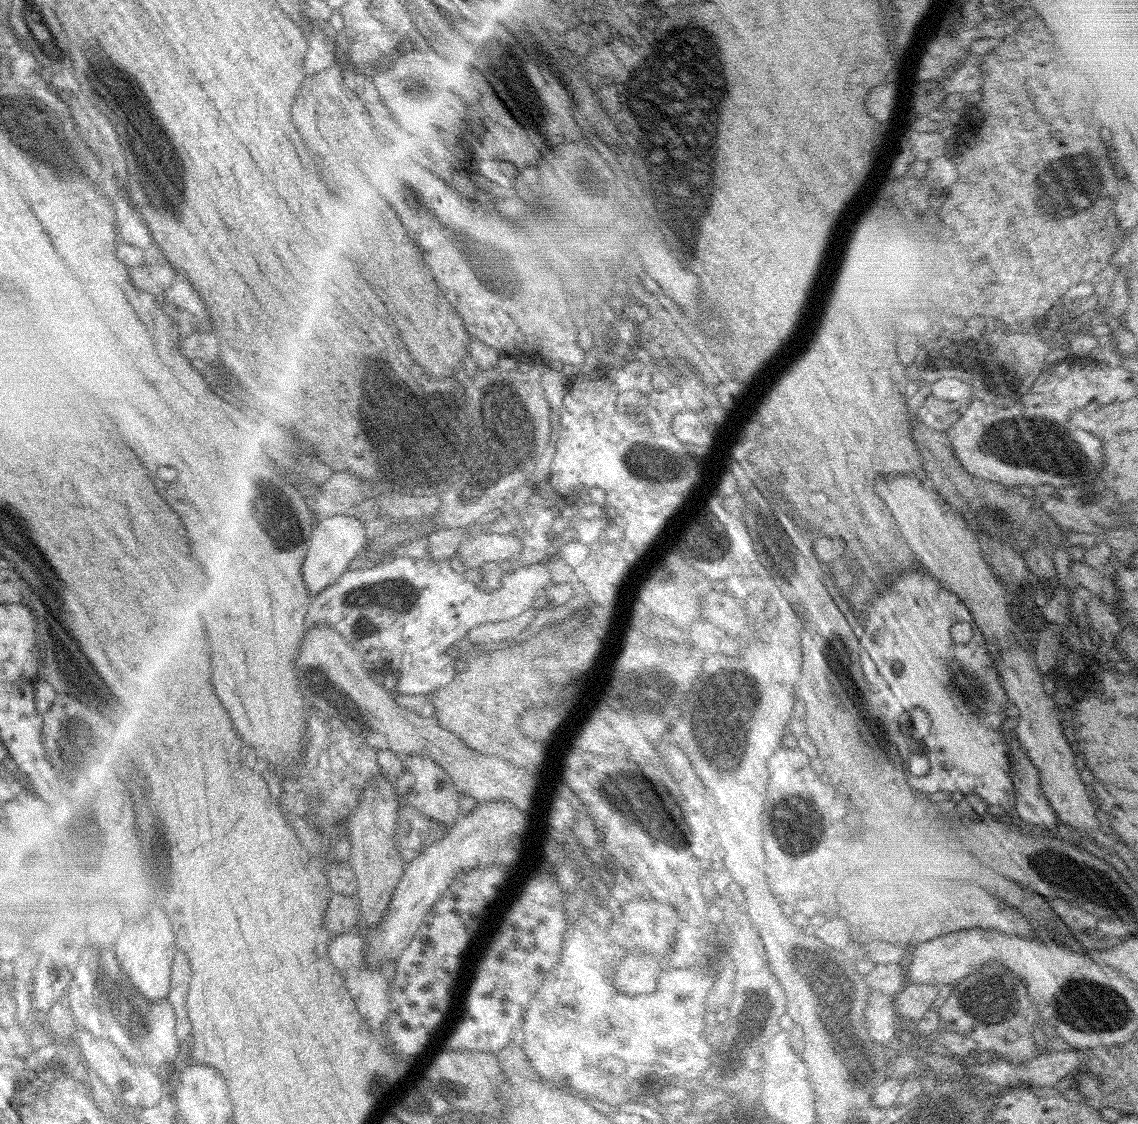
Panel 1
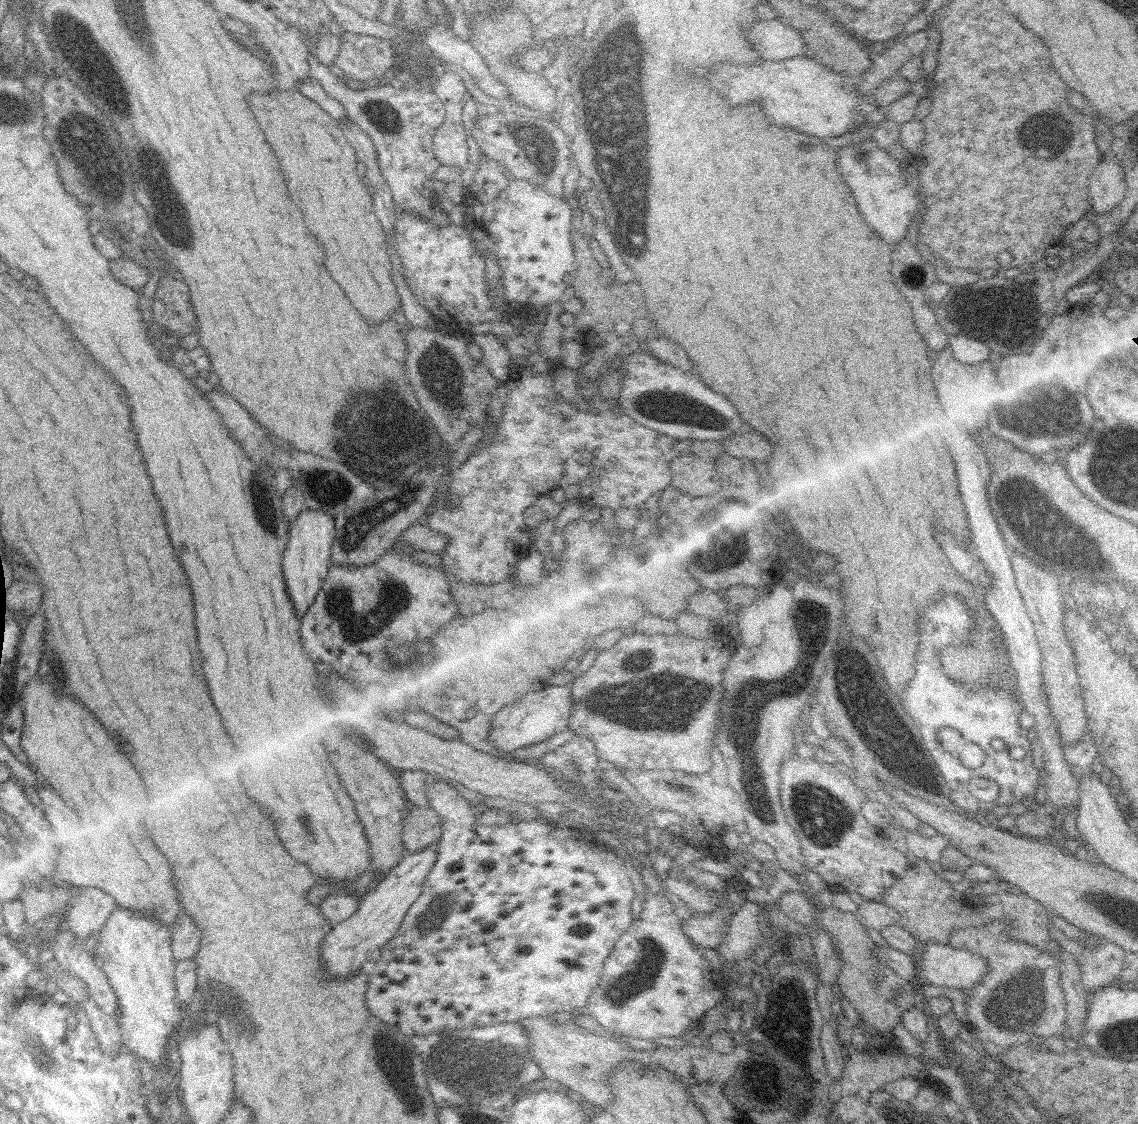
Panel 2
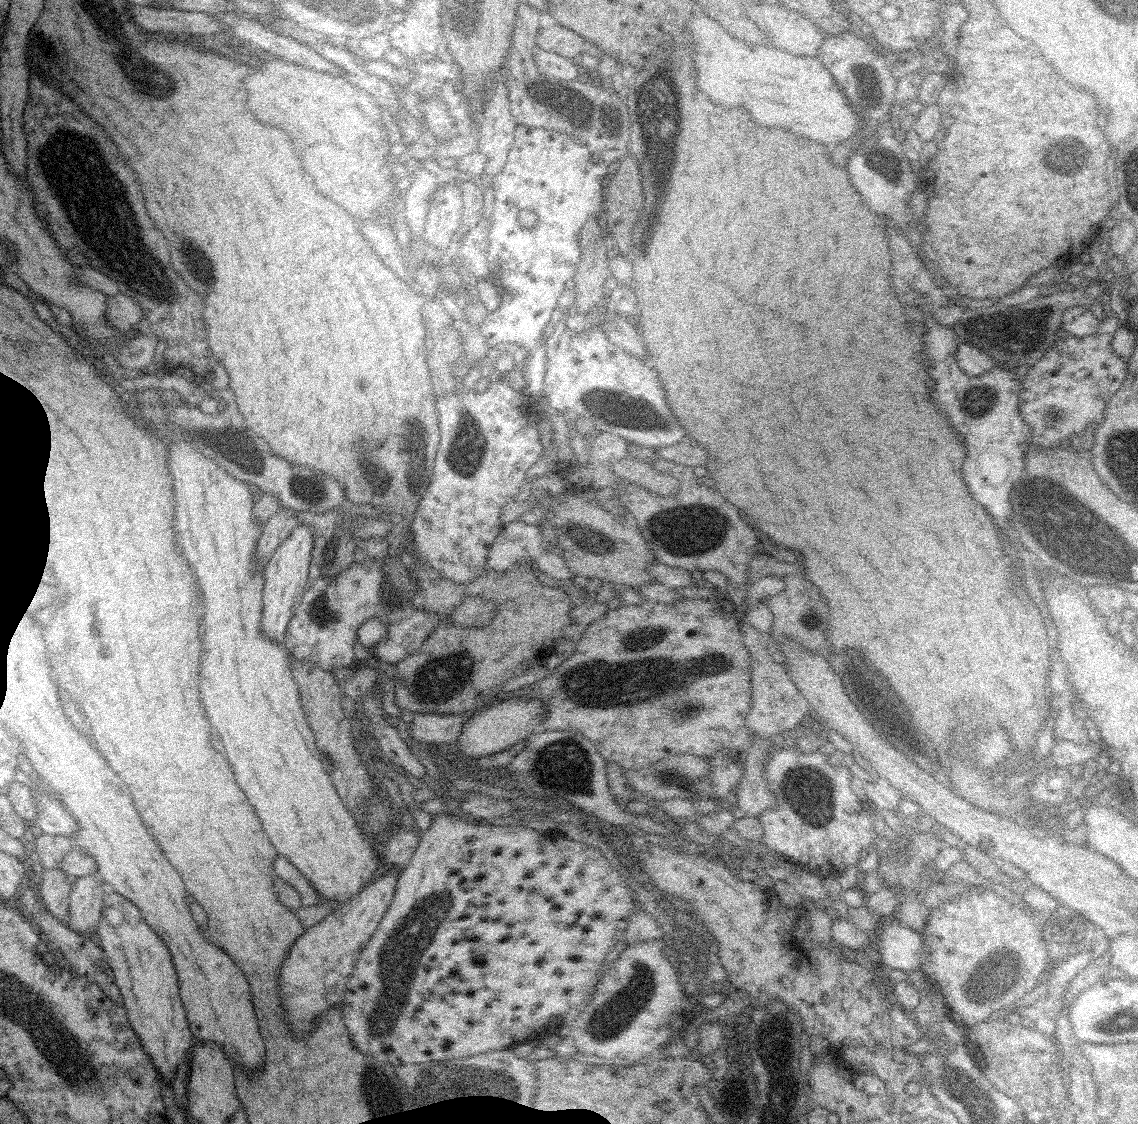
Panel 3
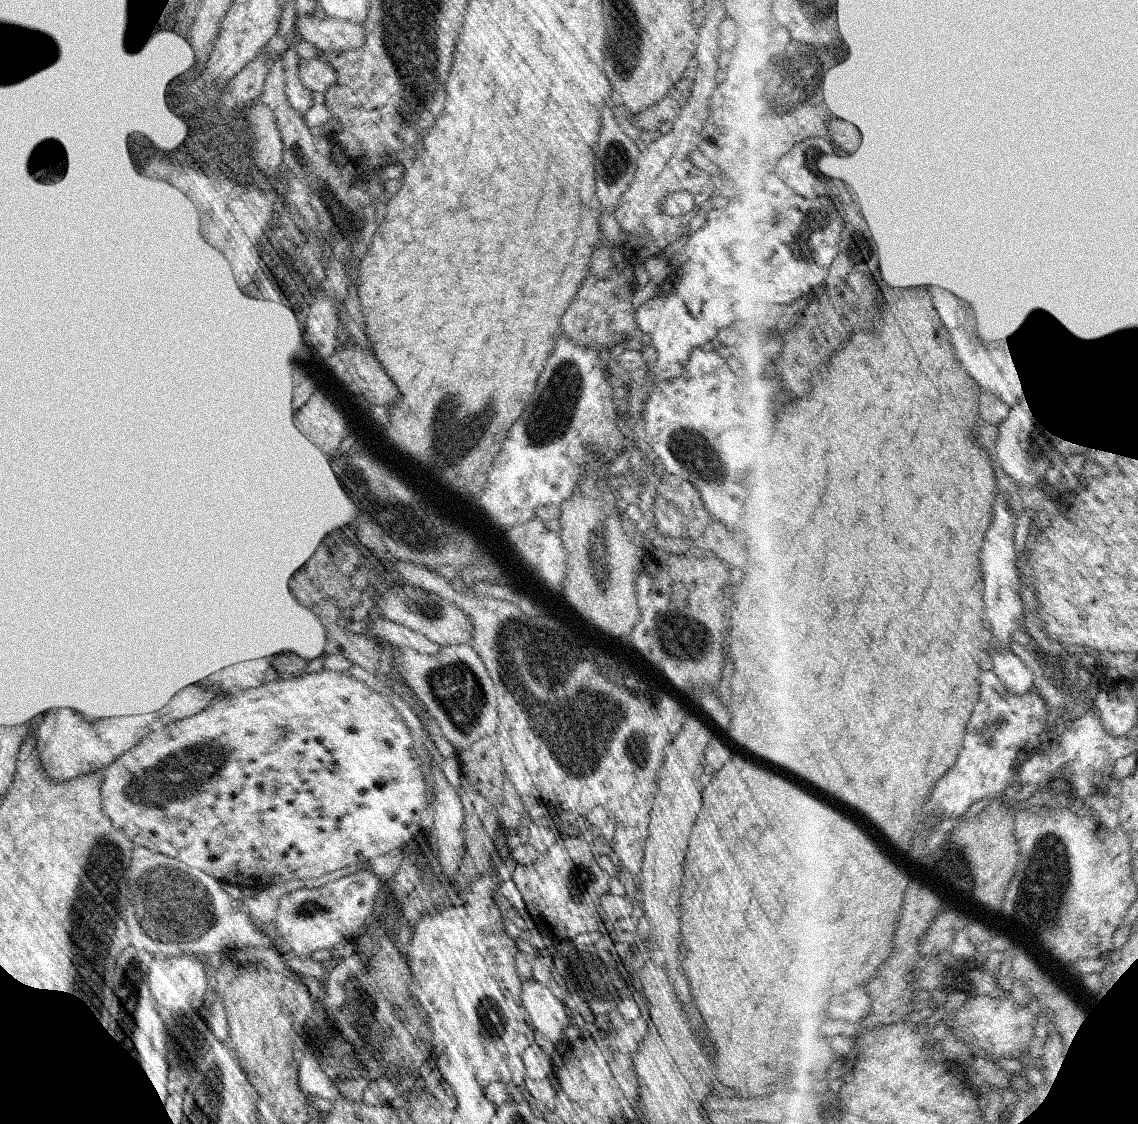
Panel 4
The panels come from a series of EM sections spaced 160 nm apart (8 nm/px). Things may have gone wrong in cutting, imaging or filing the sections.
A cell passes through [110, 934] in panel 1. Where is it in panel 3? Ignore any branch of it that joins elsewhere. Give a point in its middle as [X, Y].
[85, 897]

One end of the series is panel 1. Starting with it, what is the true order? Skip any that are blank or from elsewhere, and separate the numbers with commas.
1, 2, 3, 4

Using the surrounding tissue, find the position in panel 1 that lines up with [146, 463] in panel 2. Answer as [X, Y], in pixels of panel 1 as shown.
[147, 478]

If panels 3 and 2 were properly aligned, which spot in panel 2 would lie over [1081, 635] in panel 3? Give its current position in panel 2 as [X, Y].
[1071, 653]

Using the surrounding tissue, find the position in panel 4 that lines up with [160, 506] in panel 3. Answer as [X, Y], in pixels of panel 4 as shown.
[248, 233]

